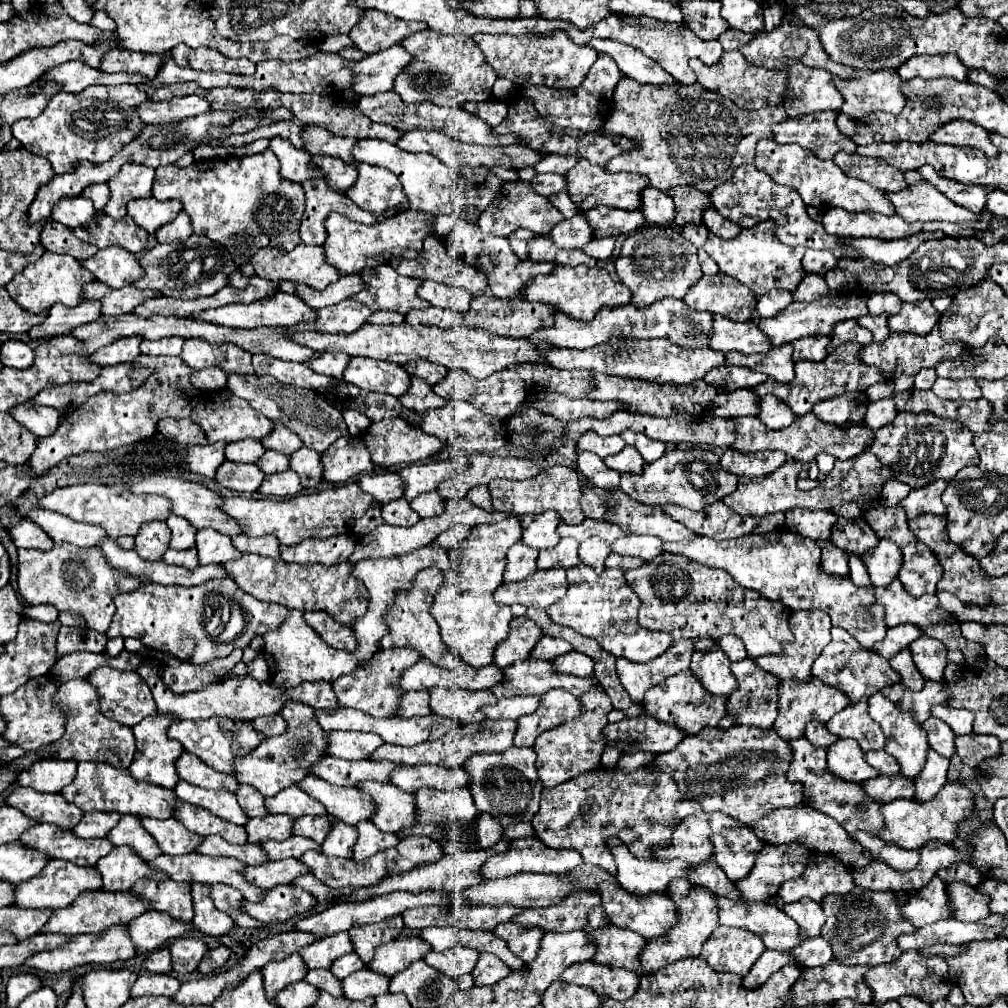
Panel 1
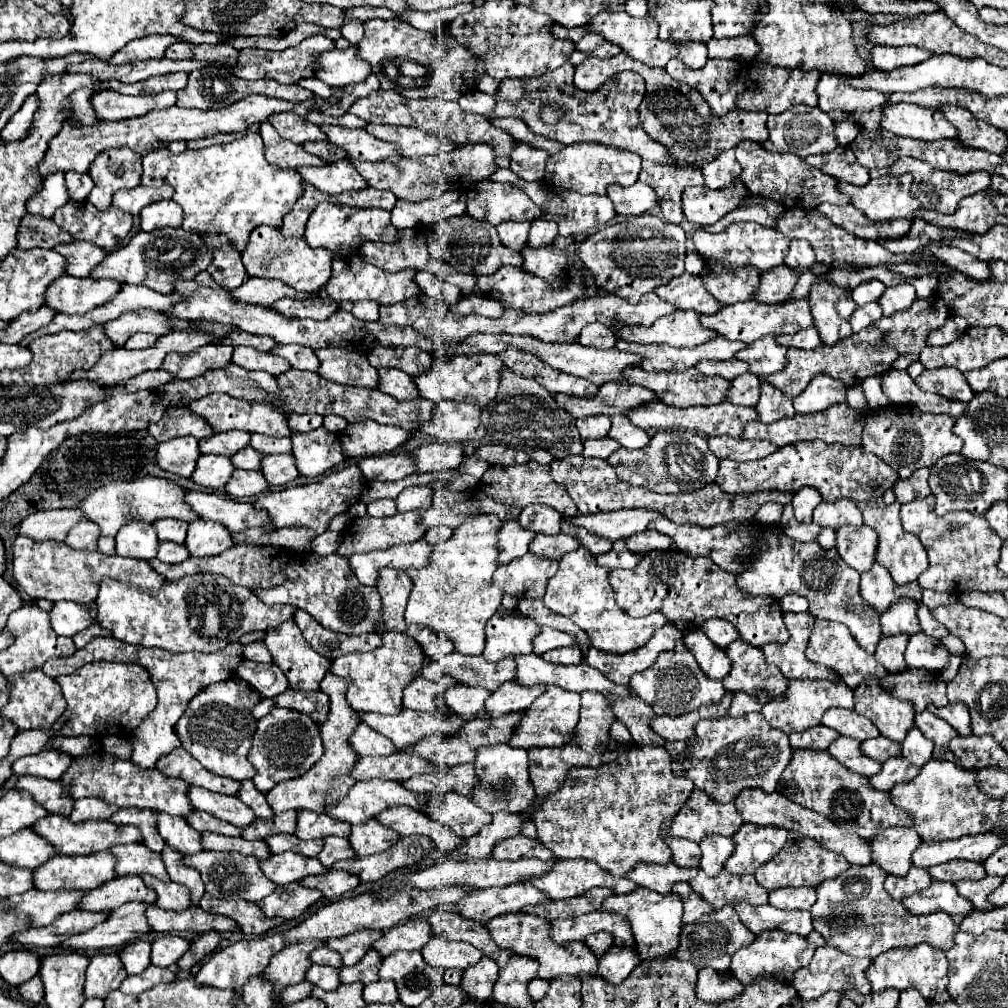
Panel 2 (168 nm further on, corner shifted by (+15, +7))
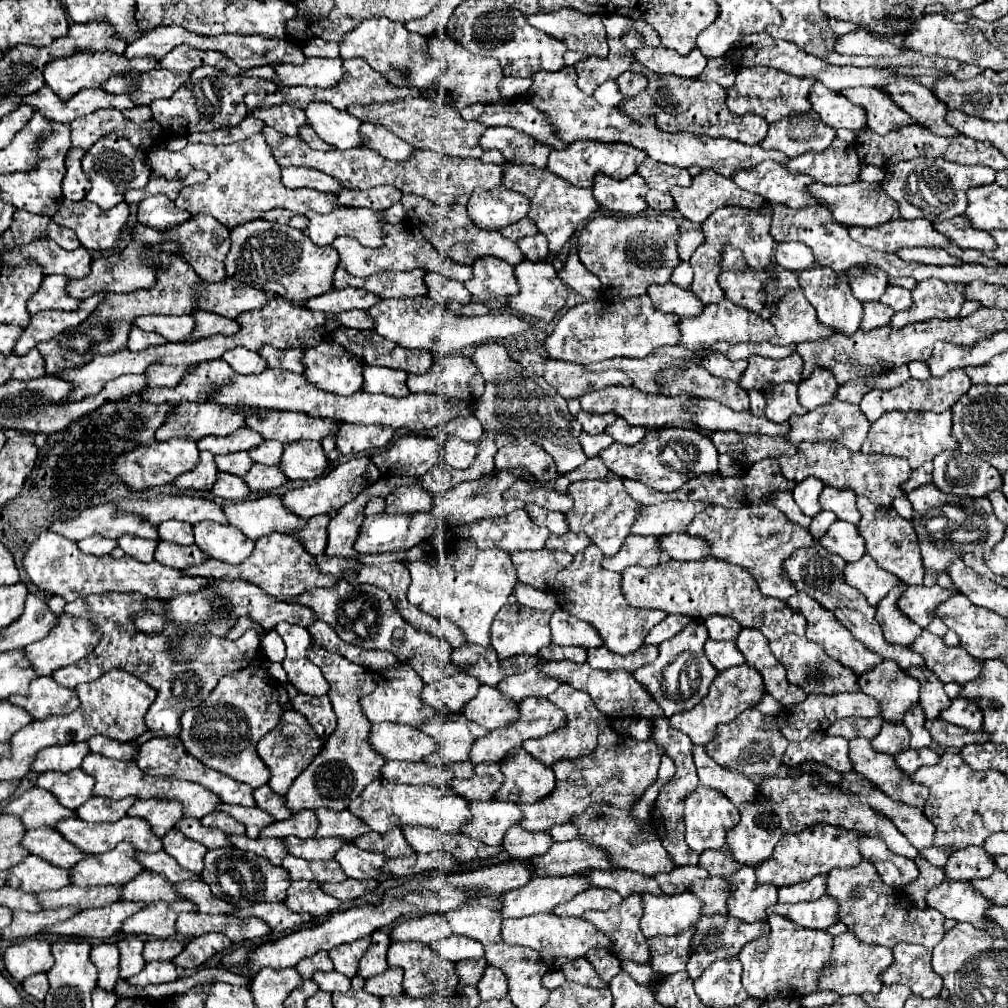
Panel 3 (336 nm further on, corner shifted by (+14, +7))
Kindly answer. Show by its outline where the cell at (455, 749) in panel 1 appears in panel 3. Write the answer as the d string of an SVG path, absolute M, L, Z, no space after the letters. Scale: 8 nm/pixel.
M526 699L526 701L520 703L520 711L518 711L518 713L520 713L518 721L508 723L506 727L492 729L492 731L488 731L486 737L474 741L474 747L470 749L470 761L472 761L474 765L484 763L484 761L486 761L486 763L500 763L500 761L504 759L504 755L506 755L508 749L520 747L526 739L542 737L542 735L546 735L546 733L550 733L550 731L562 727L564 721L566 721L566 715L564 715L554 703L550 703L548 699Z

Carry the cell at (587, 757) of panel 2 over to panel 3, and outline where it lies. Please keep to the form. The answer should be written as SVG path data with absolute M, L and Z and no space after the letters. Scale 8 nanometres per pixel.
M610 725L602 727L598 733L598 747L574 763L562 759L562 763L554 763L552 771L558 779L556 791L552 791L546 799L534 805L522 805L522 811L528 811L528 817L518 821L520 827L528 831L548 831L554 825L568 823L572 815L582 815L586 807L594 801L610 801L616 807L632 807L634 799L638 799L658 775L662 751L654 742L636 741L628 735L618 735Z

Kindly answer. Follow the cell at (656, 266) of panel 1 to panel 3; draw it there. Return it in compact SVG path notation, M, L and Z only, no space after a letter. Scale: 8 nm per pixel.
M670 213L664 215L638 215L638 217L594 217L580 233L578 237L578 255L580 261L584 263L584 267L594 273L600 283L602 289L606 293L618 295L622 299L628 297L640 297L646 295L648 285L652 283L666 283L670 281L674 269L680 265L680 257L678 257L678 223Z

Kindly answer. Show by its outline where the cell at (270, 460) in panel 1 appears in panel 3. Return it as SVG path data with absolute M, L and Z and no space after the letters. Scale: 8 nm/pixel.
M248 451L230 453L230 455L216 455L214 461L216 461L216 467L220 471L226 471L226 473L232 473L232 475L238 475L238 477L244 477L250 471L250 467L254 465Z

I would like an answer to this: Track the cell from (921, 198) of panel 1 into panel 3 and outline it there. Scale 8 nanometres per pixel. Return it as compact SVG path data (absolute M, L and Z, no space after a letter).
M812 183L808 187L810 195L818 199L820 205L828 207L832 217L838 223L844 225L860 225L860 227L876 227L880 223L886 223L892 219L892 211L898 209L898 203L894 203L886 193L882 193L878 183L852 183L852 185L824 185L824 183Z

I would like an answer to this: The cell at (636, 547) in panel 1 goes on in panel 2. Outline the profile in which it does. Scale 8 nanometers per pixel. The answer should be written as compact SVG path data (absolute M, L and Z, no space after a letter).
M649 529L649 531L643 531L641 535L631 535L627 539L627 547L637 555L647 555L651 551L669 551L675 545L669 535L663 535L655 529Z

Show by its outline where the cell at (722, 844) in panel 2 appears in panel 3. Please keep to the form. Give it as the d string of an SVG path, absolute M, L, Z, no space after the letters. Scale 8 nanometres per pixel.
M724 845L720 849L714 849L714 851L704 851L700 855L700 867L704 867L710 877L730 877L736 869L740 869L742 865L736 863L730 855L730 849Z

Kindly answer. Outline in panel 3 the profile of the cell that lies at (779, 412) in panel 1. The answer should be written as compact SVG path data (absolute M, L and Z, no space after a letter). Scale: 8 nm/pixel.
M780 383L778 387L770 387L770 391L764 391L766 397L766 409L764 415L770 421L782 423L788 421L790 415L802 415L806 409L796 399L796 383Z

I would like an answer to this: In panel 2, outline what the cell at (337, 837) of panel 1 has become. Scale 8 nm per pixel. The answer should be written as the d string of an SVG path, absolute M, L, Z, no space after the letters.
M329 837L329 839L325 839L325 847L319 853L319 861L325 867L331 867L333 863L337 863L341 859L353 859L353 857L357 857L355 851L351 849L349 841L341 839L341 837Z

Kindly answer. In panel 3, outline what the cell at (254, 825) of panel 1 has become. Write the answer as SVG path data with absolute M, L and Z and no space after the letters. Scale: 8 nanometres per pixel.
M298 811L290 819L274 821L268 827L264 827L260 831L260 837L280 837L282 839L288 835L296 835L296 837L308 839L308 837L314 837L316 825L318 825L318 819L314 811Z

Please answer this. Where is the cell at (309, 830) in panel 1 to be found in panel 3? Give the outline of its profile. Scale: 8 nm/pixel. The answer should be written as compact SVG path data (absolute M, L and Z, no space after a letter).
M316 809L316 817L318 817L316 837L340 837L346 841L354 841L356 837L370 831L370 827L366 825L362 829L362 821L356 819L348 809L344 811Z

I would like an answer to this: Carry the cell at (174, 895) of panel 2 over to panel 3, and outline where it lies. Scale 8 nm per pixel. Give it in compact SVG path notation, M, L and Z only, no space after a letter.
M182 881L174 885L174 891L180 895L180 899L192 901L202 913L232 913L236 909L222 899L216 901L216 895L204 881Z

